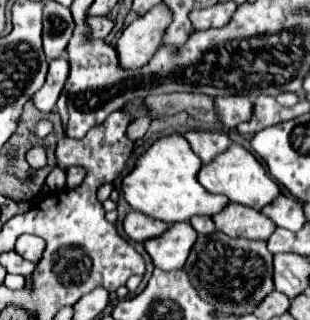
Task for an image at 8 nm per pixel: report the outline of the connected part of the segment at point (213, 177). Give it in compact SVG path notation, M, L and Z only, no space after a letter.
M231 145L223 155L219 155L219 159L215 159L215 163L203 165L203 169L199 171L199 183L209 193L227 195L231 201L247 205L247 207L253 207L257 211L261 211L275 197L281 195L281 189L279 189L277 181L273 181L271 175L263 169L263 165L255 159L255 155L251 155L241 145Z

